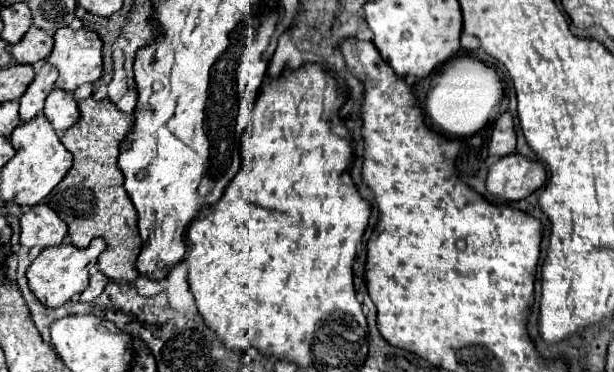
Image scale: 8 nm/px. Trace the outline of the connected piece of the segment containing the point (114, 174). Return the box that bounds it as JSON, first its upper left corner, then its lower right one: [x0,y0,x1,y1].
[45,96,141,282]

